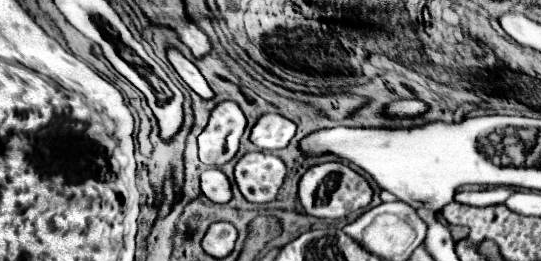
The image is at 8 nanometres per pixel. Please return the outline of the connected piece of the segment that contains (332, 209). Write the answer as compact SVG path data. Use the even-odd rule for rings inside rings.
M339 160L324 162L311 167L298 184L298 200L304 208L304 212L314 214L316 218L322 218L322 220L346 218L350 212L356 212L358 208L366 208L370 204L372 196L373 190L369 183L358 172L354 172L348 166L340 164ZM330 176L336 178L336 186L332 188L332 192L322 190L322 186L330 180Z

